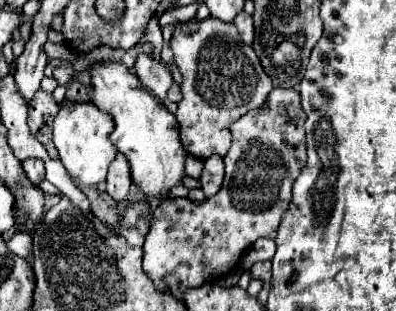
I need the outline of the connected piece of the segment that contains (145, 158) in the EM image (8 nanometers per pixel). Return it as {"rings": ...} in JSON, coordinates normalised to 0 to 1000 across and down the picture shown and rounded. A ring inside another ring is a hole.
{"rings":[[[253,196],[222,222],[227,235],[227,325],[273,357],[293,415],[278,447],[328,524],[333,582],[379,633],[409,633],[434,601],[460,588],[470,486],[455,460],[455,421],[444,376],[414,344],[414,331],[369,286],[343,235],[298,196]]]}

